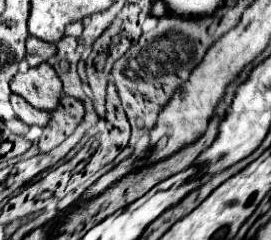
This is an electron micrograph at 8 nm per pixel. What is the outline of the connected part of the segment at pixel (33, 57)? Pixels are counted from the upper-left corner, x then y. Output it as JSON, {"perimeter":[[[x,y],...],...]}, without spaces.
{"perimeter":[[[29,38],[27,40],[27,62],[29,66],[37,66],[41,62],[47,62],[51,56],[55,56],[57,52],[57,46],[55,44],[49,44],[49,42],[43,42],[39,38]]]}

